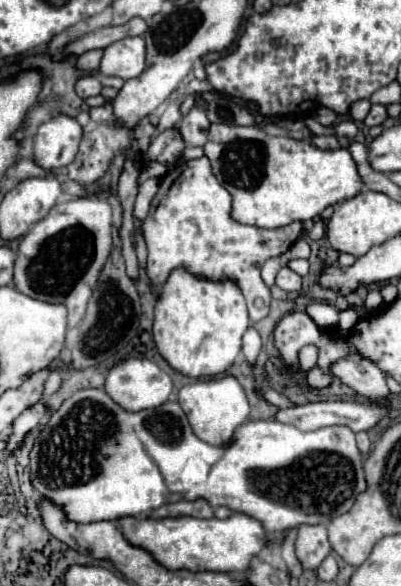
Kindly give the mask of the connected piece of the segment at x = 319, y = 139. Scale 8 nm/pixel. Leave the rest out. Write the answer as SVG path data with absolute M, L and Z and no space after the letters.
M315 136L313 138L313 144L317 148L321 148L321 150L329 150L329 148L337 150L339 148L339 140L335 136Z

